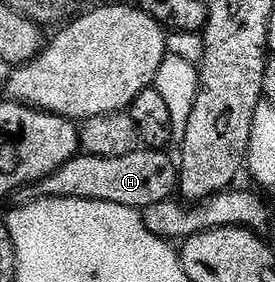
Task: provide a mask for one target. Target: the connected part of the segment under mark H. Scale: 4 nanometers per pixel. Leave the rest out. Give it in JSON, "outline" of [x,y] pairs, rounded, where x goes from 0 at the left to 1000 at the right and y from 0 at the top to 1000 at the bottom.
{"outline":[[[502,528],[447,557],[360,557],[287,543],[164,635],[80,663],[69,681],[73,716],[98,723],[124,706],[342,706],[524,741],[535,727],[633,702],[647,674],[647,582],[633,553],[625,564],[600,546],[615,543],[585,528]]]}

